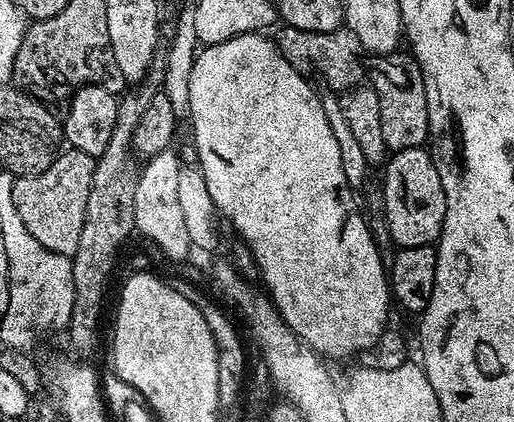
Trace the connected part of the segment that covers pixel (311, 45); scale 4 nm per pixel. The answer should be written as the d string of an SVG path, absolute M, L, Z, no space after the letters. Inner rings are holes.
M281 26L280 36L274 42L281 53L302 73L317 71L322 82L336 93L352 90L366 80L367 86L376 88L378 105L382 109L382 138L389 152L405 151L424 147L429 142L428 106L424 79L418 73L399 67L388 57L373 55L360 46L358 37L347 29L334 32L308 32L302 29ZM364 75L368 79L364 79Z

